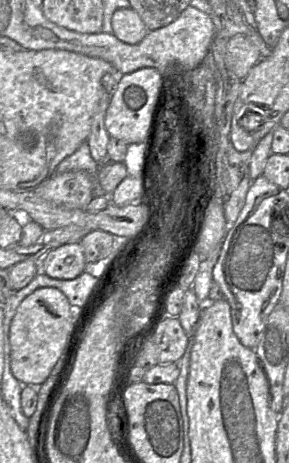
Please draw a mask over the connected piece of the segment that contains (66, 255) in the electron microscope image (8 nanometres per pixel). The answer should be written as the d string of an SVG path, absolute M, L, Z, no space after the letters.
M75 242L52 249L39 265L40 272L51 278L72 280L85 271L87 263L80 242Z

